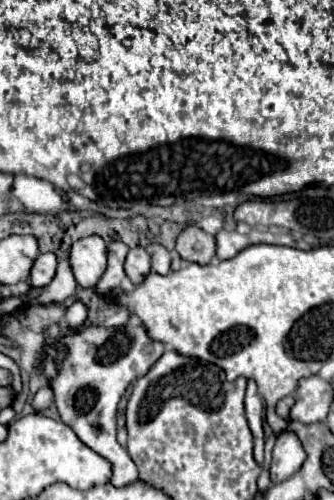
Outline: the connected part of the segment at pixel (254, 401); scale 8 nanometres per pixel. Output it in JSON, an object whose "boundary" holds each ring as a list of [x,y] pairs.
{"boundary":[[[253,379],[247,381],[245,393],[245,415],[255,439],[255,461],[263,465],[263,401],[257,393],[257,385]]]}

